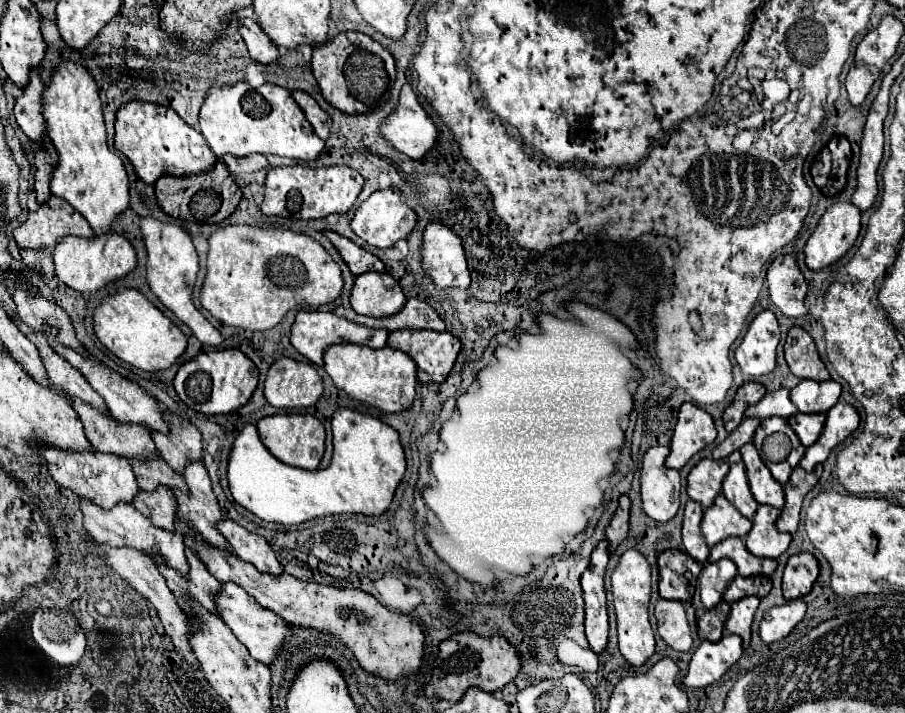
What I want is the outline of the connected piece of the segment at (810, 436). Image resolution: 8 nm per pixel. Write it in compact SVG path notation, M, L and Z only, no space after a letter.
M797 413L797 415L789 417L787 421L793 427L793 431L797 433L801 445L809 447L821 435L823 425L825 425L825 415L817 415L817 413L805 413L803 415L803 413Z

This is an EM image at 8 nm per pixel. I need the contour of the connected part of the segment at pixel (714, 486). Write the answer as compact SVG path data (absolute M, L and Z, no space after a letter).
M701 459L687 477L687 493L693 501L709 507L715 497L721 493L721 485L725 479L729 465L727 459Z

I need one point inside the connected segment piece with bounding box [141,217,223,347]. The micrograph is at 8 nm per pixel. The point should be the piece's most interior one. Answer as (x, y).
(172, 266)

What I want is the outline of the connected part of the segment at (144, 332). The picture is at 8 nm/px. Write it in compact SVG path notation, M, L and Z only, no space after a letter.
M123 289L113 297L107 297L95 309L95 335L99 341L115 353L125 363L139 367L143 371L163 371L177 363L177 359L187 349L185 333L151 301L145 299L143 293L135 289Z

